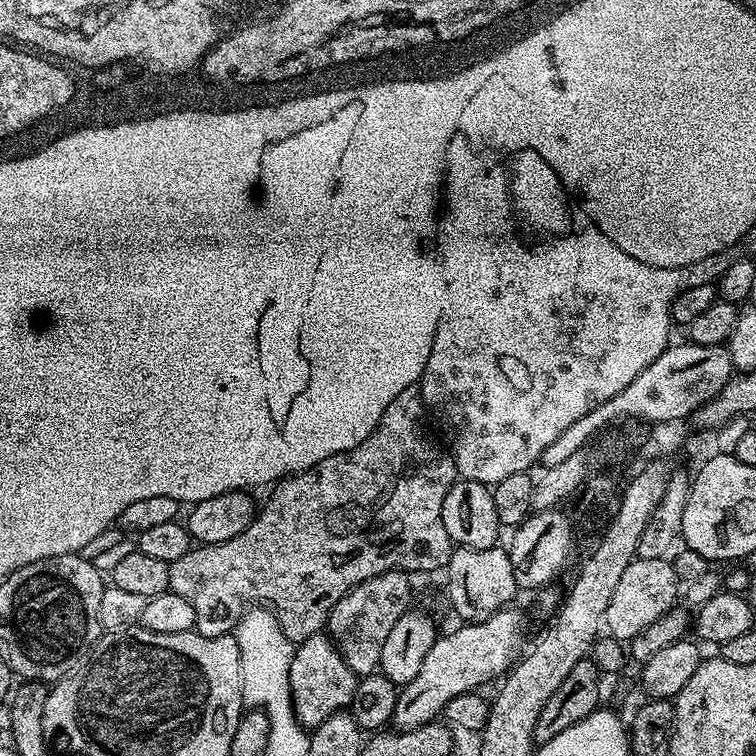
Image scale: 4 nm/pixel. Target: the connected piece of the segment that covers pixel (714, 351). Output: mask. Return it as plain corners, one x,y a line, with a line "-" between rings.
683,343
665,347
628,383
637,400
647,401
654,407
656,424
683,421
683,416
689,417
706,397
719,395
723,384
734,376
727,347

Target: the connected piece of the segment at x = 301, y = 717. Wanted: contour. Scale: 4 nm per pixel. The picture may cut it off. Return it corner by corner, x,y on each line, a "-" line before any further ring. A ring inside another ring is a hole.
323,631
314,633
310,638
299,641
292,653
290,684
296,706
296,718
305,729
313,730
337,709
358,683
358,677
352,671
345,653
336,649
336,644

